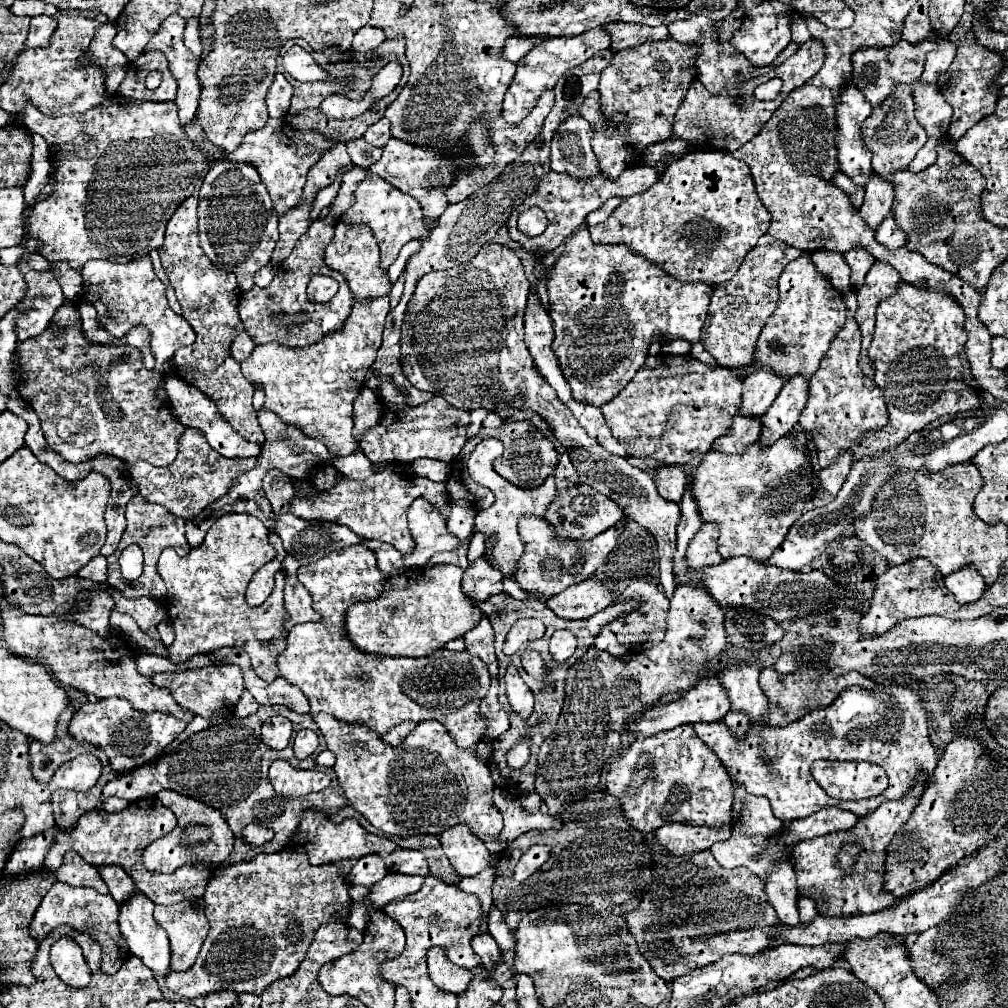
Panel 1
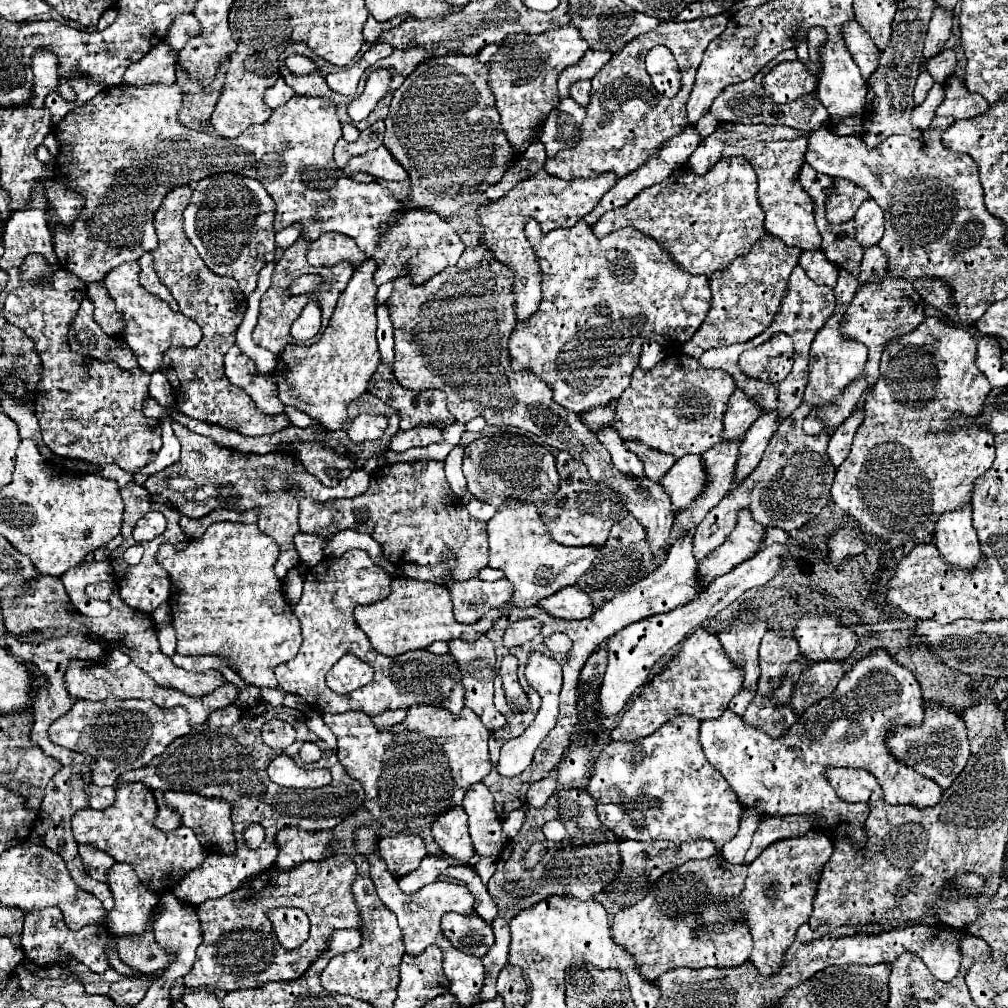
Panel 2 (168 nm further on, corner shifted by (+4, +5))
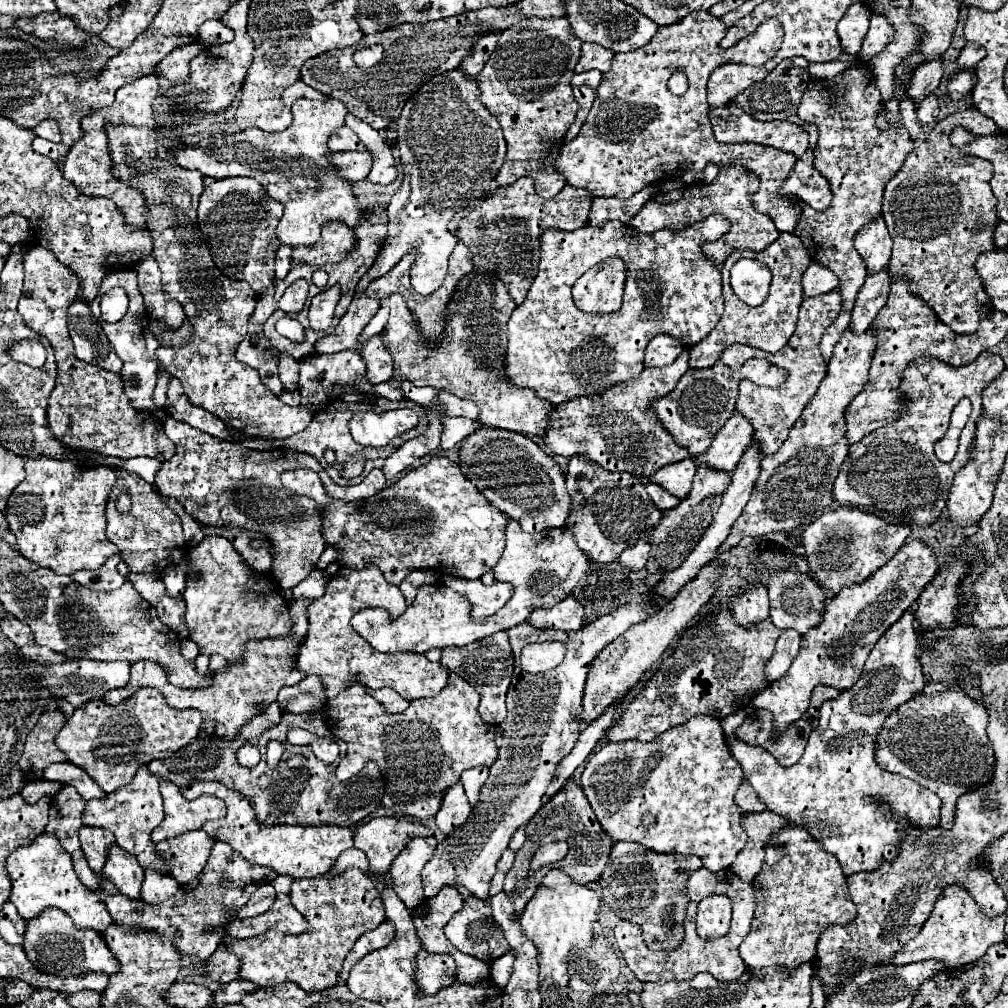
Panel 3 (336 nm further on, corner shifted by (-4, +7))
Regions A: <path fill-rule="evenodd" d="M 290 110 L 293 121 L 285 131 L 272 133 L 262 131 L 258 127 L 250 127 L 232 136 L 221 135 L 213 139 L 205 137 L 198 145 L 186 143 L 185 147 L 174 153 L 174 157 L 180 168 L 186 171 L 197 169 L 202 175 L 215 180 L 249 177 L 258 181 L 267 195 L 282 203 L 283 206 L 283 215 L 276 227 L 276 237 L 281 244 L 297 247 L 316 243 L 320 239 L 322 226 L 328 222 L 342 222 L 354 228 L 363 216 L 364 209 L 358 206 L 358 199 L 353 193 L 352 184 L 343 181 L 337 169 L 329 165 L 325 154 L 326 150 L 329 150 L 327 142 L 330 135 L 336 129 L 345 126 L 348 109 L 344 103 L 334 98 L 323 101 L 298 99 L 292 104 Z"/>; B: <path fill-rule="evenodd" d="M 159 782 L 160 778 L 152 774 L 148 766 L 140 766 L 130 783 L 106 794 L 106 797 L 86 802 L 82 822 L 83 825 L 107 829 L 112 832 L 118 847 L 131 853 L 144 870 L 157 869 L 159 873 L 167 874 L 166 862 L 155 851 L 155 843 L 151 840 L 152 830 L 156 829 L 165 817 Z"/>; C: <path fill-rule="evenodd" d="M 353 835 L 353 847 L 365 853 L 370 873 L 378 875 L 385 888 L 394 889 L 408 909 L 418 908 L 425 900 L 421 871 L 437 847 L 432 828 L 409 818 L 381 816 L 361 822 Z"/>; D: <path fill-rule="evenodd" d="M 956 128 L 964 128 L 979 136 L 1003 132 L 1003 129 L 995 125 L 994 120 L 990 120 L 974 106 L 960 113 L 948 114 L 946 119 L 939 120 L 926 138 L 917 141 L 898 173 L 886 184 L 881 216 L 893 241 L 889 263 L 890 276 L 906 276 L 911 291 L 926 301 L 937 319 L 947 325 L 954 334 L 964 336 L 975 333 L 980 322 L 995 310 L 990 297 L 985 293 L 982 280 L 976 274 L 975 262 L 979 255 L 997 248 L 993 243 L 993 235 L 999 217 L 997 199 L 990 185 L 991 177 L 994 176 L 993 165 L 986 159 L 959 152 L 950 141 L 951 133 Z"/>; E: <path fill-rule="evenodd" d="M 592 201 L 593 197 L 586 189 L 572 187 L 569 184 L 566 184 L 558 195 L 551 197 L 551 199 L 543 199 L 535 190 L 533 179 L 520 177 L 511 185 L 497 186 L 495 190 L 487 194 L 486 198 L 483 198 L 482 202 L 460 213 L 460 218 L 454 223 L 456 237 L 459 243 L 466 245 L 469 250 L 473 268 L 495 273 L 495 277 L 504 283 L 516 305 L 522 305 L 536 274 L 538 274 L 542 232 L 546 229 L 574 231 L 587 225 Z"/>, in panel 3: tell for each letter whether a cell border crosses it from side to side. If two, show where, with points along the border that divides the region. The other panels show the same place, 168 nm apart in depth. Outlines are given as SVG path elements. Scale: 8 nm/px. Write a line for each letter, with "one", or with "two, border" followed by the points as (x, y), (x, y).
A: one
B: one
C: two, border (432, 836), (417, 835), (412, 838), (390, 862), (390, 868), (384, 874), (378, 875)
D: one
E: one

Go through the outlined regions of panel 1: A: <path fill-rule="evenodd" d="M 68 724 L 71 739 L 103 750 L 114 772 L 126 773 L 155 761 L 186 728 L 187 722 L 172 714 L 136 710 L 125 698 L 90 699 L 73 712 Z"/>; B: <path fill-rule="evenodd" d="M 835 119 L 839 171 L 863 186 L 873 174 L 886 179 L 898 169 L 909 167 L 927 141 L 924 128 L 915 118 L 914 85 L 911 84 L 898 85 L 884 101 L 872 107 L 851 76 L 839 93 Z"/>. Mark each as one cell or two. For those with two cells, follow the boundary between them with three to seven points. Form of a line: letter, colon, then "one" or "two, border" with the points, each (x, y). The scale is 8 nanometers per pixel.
A: one
B: two, border (873, 107), (863, 120), (860, 130), (865, 146), (871, 154), (870, 167), (874, 173)

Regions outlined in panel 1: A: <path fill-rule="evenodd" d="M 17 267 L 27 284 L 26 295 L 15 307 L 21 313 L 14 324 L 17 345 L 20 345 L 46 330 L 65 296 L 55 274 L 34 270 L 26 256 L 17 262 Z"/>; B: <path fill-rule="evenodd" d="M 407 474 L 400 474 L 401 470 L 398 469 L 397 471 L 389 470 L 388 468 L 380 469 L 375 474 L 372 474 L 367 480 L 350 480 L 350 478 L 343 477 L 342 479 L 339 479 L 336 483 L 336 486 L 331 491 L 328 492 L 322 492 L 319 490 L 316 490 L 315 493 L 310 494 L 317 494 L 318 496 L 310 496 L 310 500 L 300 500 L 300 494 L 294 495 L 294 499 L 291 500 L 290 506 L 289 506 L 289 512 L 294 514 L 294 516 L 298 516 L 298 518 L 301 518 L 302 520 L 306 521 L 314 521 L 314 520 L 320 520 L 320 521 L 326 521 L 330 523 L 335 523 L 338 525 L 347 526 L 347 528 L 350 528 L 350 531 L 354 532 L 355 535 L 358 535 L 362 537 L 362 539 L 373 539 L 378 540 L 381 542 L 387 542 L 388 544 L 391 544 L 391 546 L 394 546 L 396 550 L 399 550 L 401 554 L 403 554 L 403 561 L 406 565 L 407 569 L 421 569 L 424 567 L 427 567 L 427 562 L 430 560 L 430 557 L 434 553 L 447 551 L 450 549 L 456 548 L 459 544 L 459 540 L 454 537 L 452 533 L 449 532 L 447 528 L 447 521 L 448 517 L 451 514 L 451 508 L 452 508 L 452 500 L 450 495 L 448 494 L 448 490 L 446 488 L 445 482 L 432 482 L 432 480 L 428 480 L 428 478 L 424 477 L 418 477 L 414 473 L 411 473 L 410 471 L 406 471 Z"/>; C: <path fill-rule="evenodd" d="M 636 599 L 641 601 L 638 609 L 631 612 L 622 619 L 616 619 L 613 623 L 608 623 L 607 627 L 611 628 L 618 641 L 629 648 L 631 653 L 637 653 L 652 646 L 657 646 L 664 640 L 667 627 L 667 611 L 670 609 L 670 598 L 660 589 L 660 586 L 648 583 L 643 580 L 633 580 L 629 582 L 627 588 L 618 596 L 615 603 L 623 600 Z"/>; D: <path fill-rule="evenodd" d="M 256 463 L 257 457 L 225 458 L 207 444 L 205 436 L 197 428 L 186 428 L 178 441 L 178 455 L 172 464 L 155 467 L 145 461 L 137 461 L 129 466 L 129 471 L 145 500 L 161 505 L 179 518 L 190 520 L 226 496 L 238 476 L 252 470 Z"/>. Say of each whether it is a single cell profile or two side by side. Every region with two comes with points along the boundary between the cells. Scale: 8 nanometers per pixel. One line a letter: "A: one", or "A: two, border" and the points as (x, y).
A: one
B: two, border (447, 520), (428, 501), (418, 497), (406, 513), (414, 548), (403, 555)
C: one
D: one

